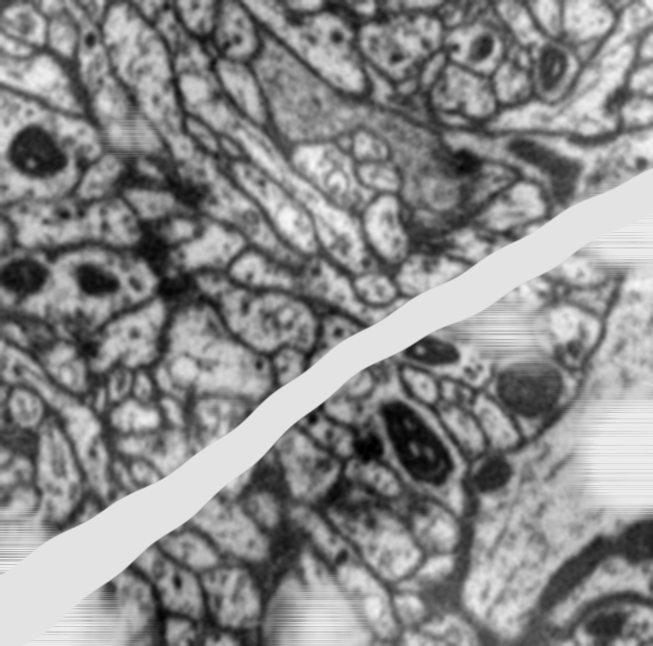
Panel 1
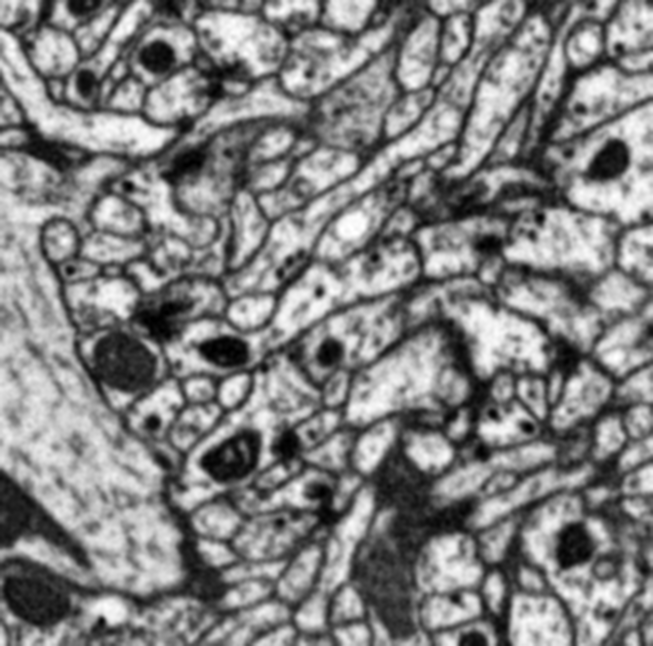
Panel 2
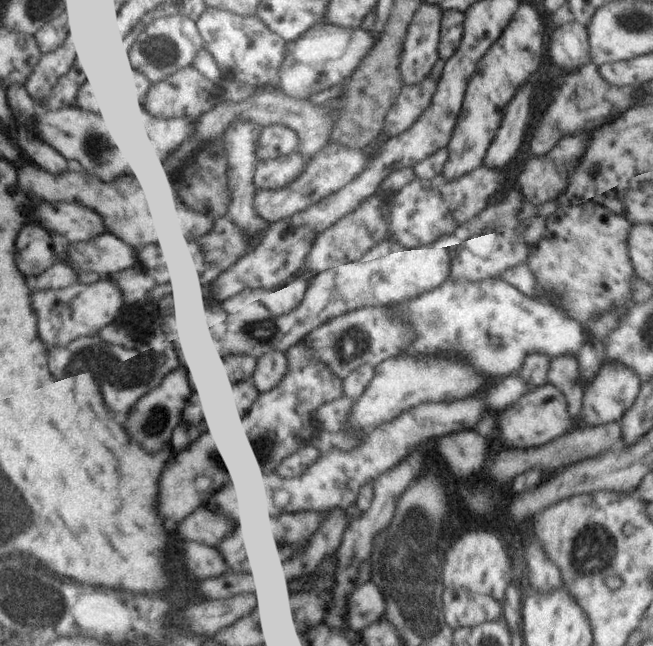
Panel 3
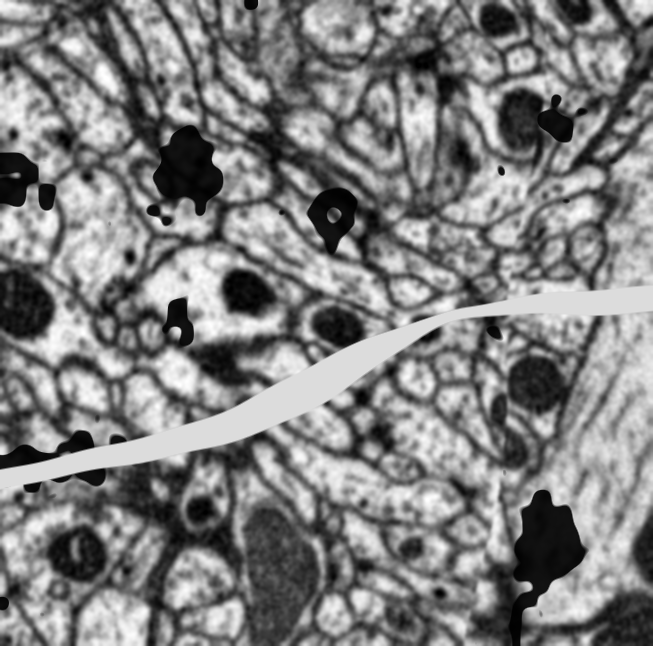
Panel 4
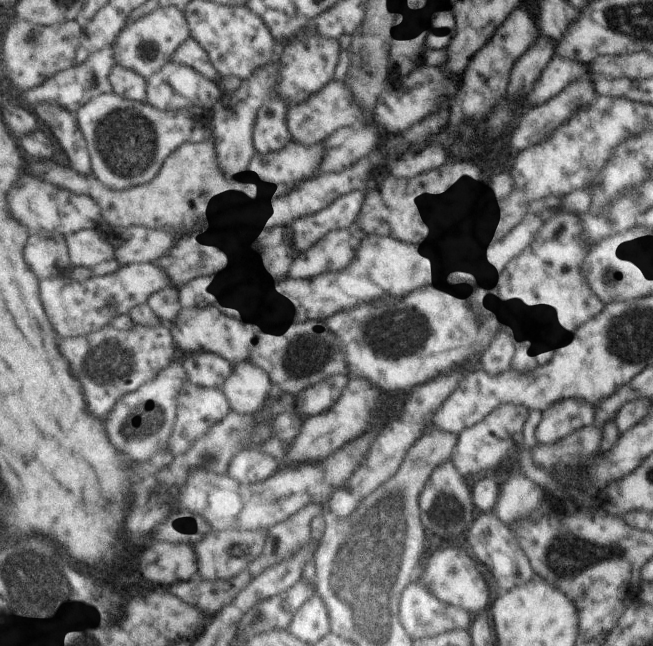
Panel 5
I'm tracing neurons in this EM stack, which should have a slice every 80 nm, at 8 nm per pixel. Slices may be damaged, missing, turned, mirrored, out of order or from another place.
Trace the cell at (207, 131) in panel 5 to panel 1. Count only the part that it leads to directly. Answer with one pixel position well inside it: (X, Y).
(590, 109)

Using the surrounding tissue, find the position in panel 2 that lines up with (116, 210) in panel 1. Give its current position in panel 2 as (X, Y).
(528, 221)

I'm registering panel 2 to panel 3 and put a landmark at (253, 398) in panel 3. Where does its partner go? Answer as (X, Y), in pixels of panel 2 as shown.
(217, 416)

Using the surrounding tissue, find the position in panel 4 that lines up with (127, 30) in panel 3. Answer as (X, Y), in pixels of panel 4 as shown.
(528, 6)

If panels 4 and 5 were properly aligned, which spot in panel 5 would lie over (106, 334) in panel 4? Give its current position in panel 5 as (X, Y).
(547, 364)

